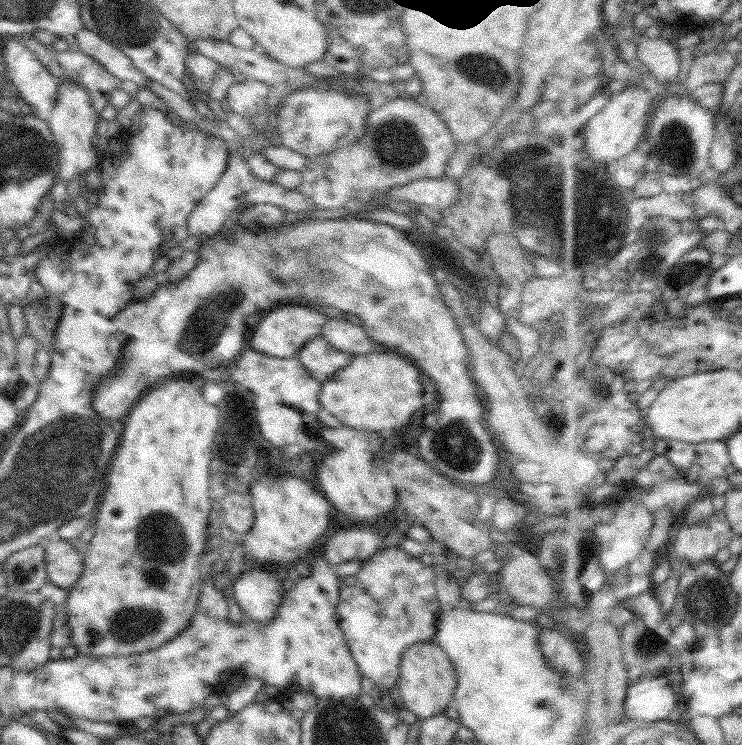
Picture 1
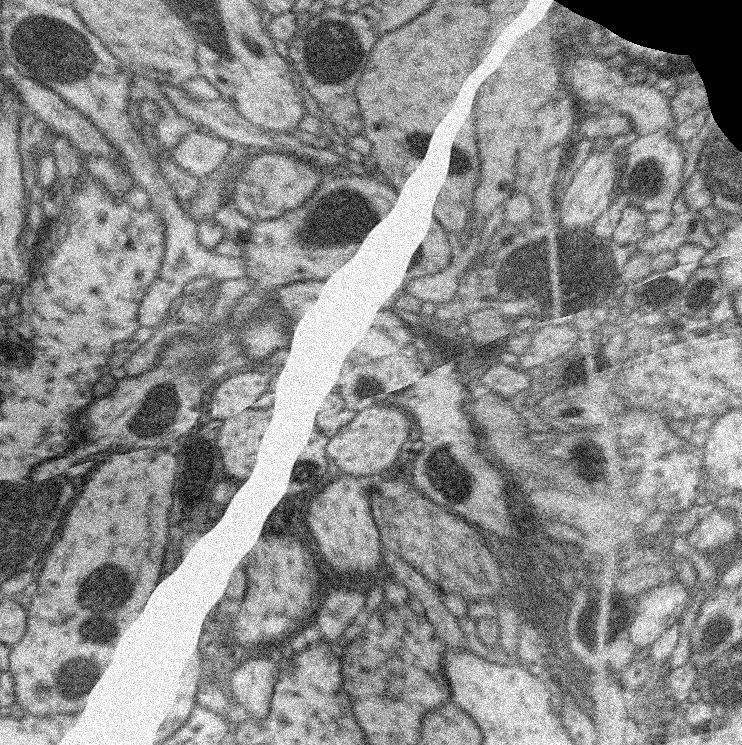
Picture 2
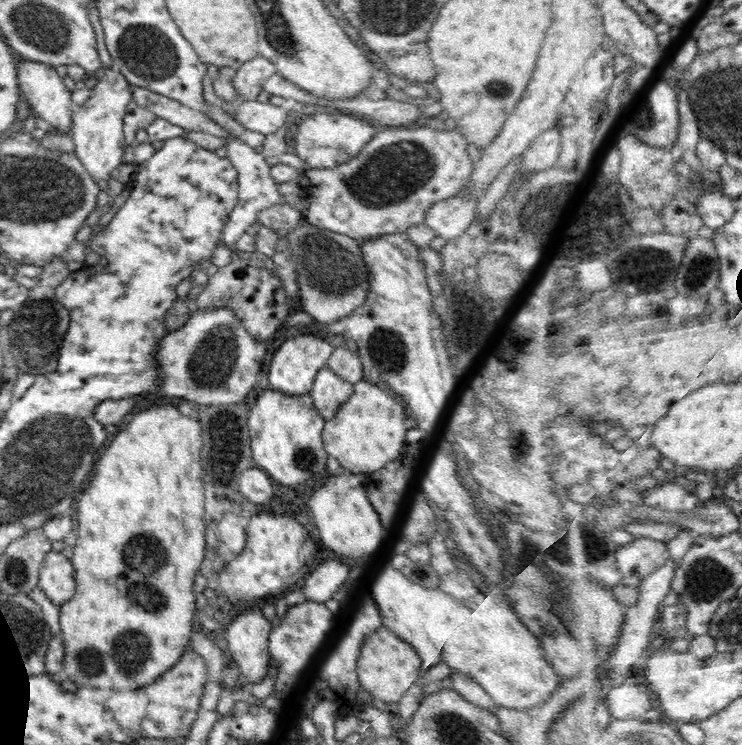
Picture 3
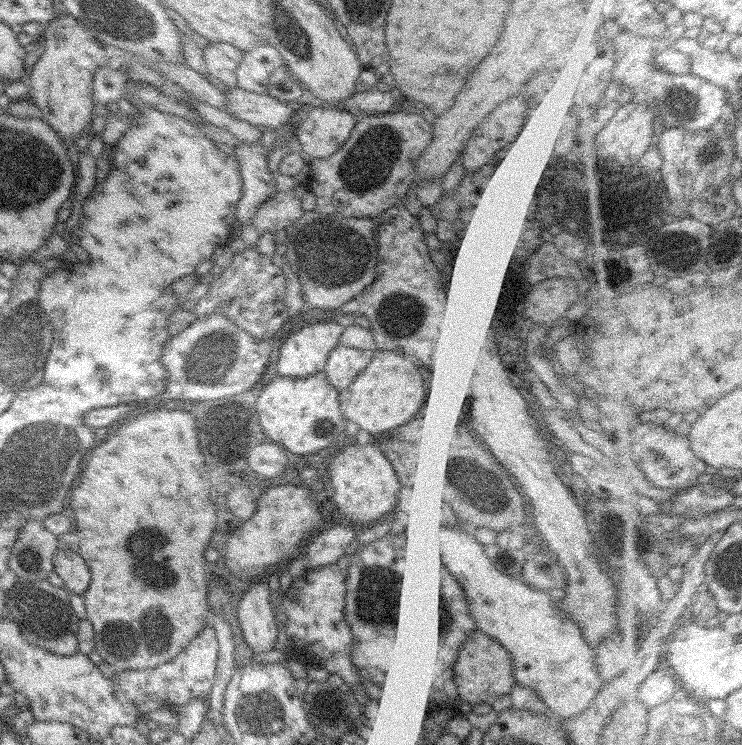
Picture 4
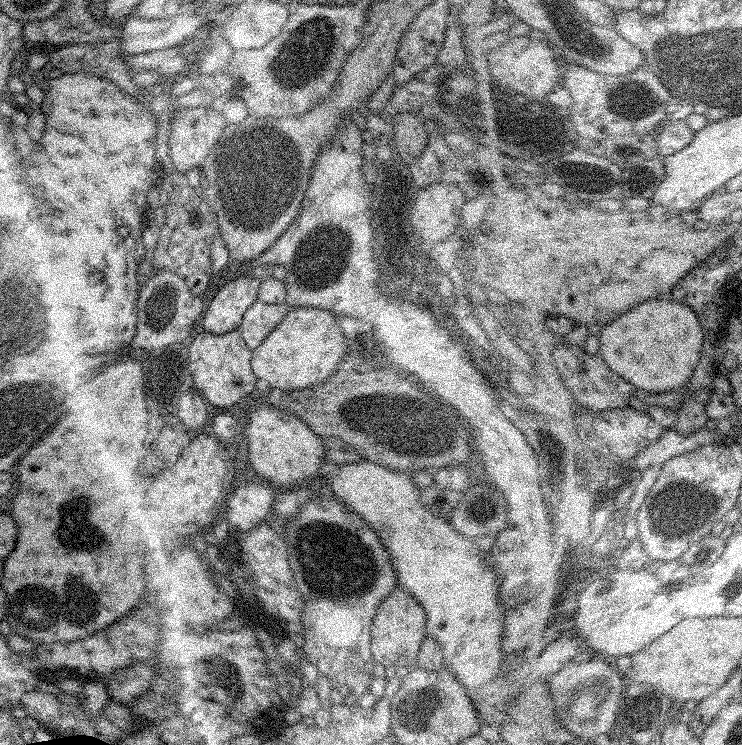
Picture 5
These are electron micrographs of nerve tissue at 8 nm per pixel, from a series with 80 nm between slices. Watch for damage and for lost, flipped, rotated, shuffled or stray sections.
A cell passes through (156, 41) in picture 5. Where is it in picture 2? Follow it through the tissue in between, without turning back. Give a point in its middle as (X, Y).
(198, 152)

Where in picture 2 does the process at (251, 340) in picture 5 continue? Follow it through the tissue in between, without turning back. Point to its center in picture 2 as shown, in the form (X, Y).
(331, 417)

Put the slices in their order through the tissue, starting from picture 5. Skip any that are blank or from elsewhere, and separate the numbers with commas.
5, 4, 3, 2, 1

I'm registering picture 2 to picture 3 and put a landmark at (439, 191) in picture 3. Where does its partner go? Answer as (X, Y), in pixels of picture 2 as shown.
(426, 269)

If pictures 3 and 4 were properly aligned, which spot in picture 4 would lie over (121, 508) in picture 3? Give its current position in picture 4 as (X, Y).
(120, 501)

